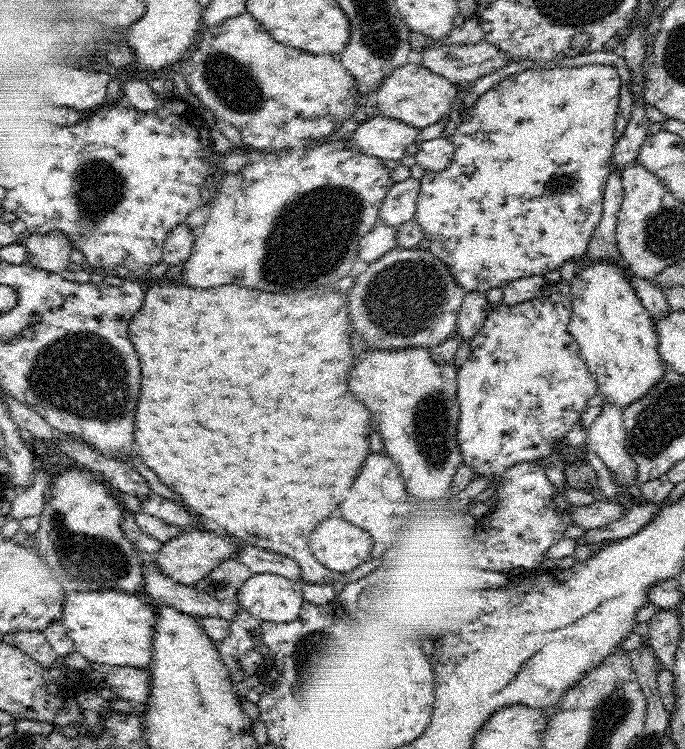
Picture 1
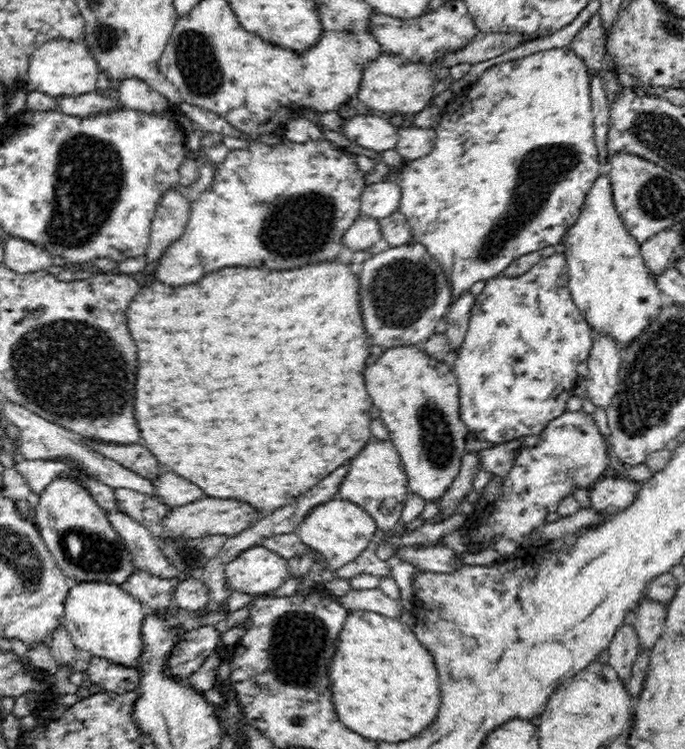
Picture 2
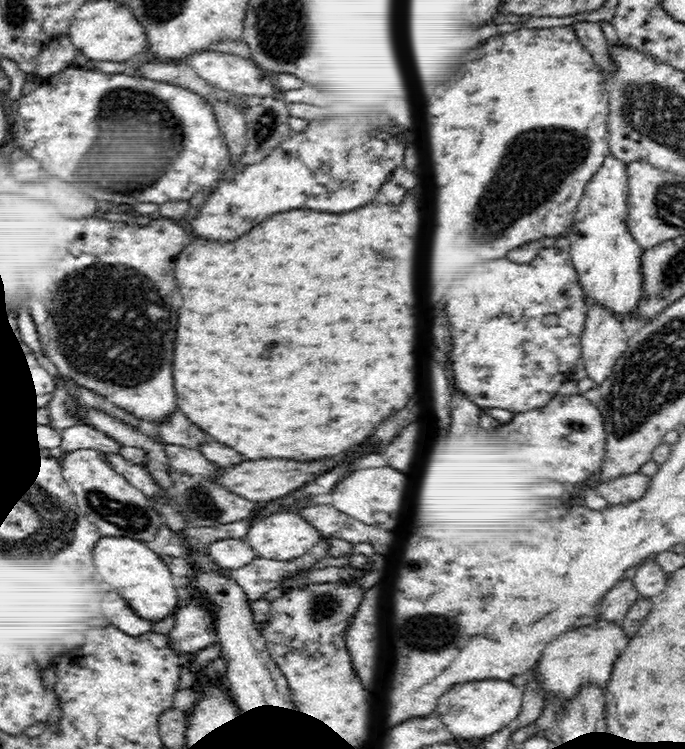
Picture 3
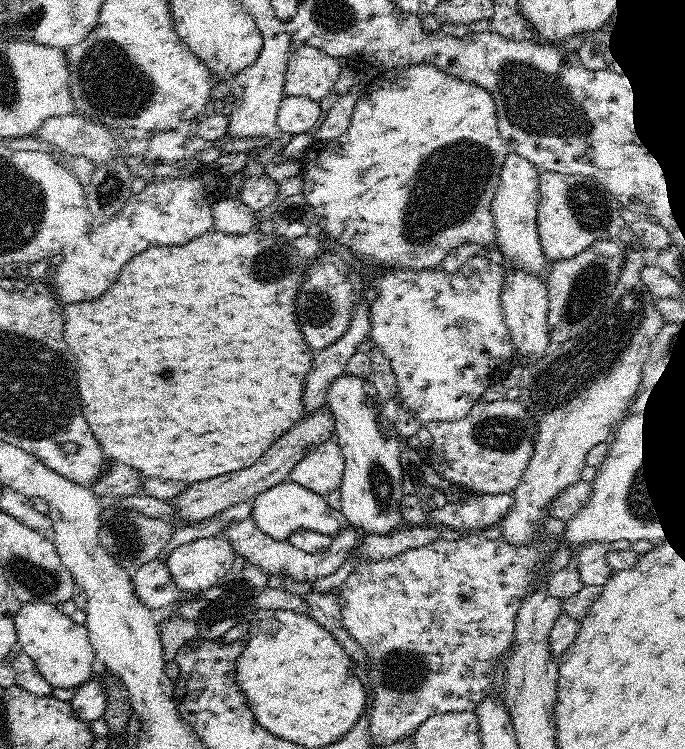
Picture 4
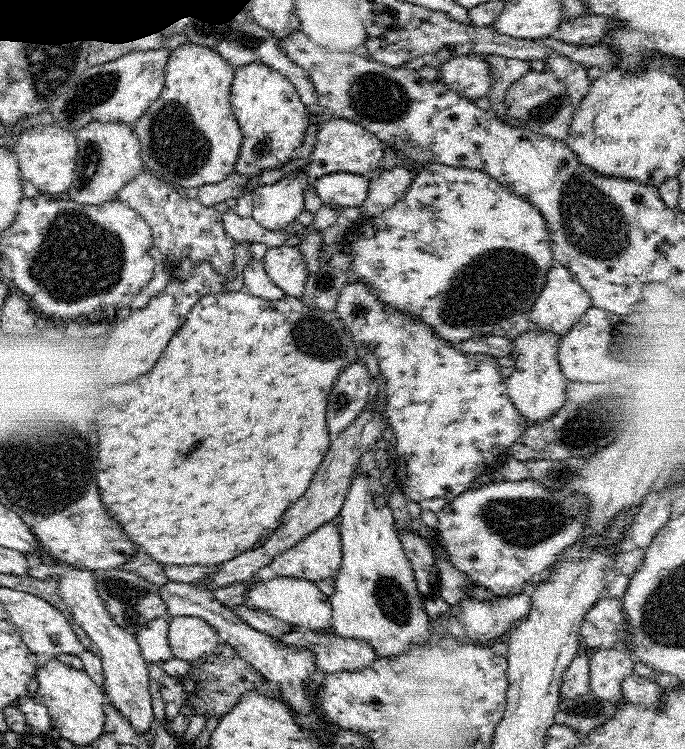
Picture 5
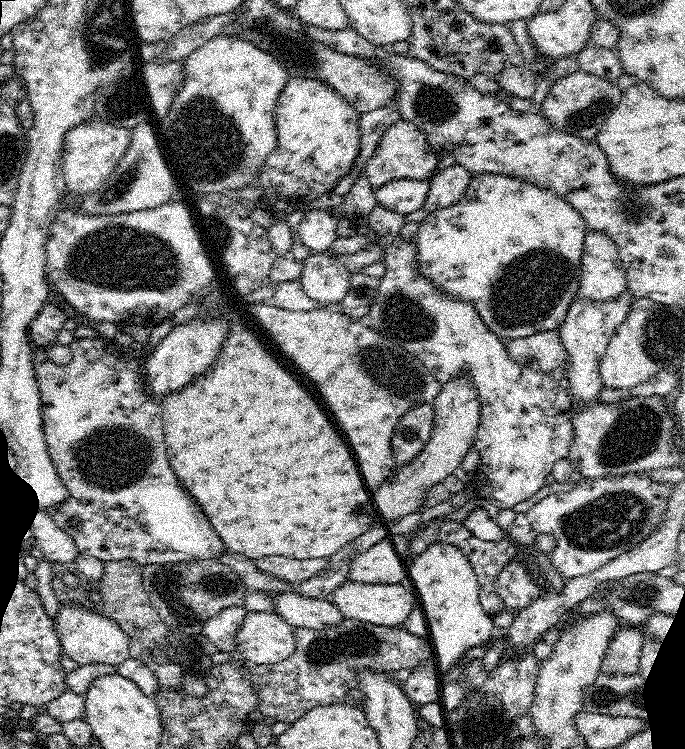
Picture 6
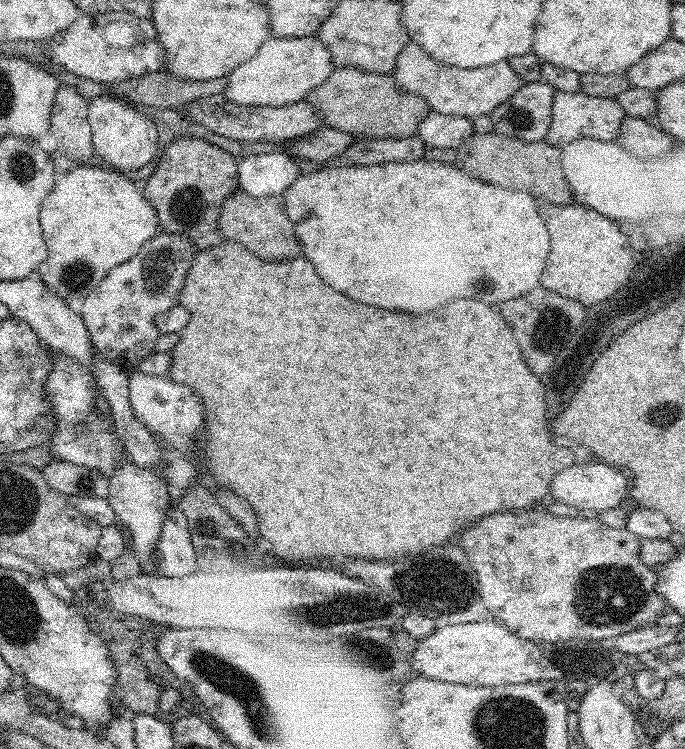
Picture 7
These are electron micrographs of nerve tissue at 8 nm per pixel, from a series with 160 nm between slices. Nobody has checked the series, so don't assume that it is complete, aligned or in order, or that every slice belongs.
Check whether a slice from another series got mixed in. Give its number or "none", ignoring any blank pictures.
7

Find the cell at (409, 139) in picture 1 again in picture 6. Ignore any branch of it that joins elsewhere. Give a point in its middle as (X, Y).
(405, 196)

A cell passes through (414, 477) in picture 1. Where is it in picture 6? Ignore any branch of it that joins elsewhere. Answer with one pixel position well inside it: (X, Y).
(437, 617)

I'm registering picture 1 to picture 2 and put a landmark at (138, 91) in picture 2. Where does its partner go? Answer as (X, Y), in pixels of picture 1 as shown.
(149, 111)

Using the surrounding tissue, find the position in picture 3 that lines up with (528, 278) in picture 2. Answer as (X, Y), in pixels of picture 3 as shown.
(526, 267)

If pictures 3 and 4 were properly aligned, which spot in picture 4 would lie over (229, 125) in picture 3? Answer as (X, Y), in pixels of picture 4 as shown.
(78, 180)

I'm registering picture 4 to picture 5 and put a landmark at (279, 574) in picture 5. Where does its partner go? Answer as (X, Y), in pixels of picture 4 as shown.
(291, 483)

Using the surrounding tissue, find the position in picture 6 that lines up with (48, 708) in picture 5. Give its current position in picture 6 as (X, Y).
(94, 714)

